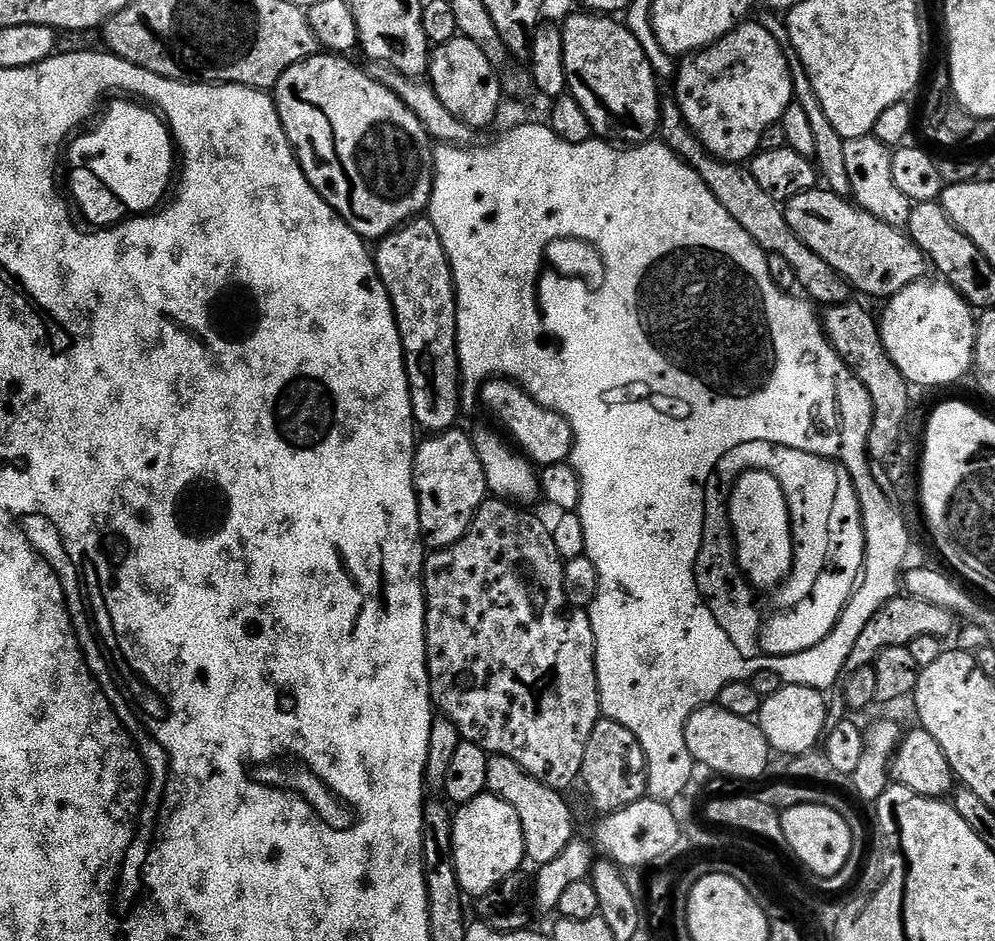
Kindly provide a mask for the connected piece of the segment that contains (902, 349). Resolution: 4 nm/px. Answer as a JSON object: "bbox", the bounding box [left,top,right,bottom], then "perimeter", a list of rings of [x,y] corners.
{"bbox":[879,278,977,388],"perimeter":[[[921,278],[891,297],[879,317],[880,337],[888,357],[909,385],[944,388],[971,373],[976,358],[977,313],[947,279]]]}

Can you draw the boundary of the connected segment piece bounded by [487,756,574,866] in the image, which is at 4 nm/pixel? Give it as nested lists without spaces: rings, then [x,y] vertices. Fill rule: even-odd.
[[[492,756],[488,766],[488,787],[493,796],[503,798],[514,806],[523,826],[524,849],[527,859],[536,866],[548,864],[568,847],[572,835],[572,816],[569,806],[557,789],[533,778],[520,764],[505,756]]]

